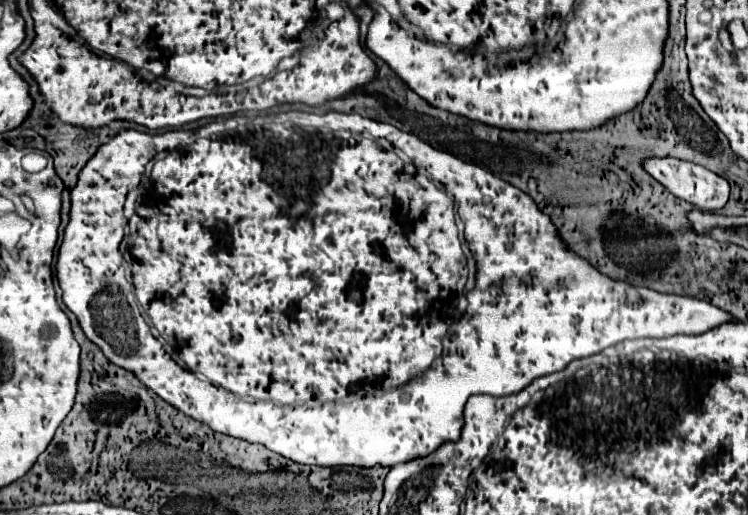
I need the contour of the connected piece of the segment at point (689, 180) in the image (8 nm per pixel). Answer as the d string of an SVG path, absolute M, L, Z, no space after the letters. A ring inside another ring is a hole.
M666 156L666 158L646 158L644 170L654 180L658 180L666 190L670 190L676 198L686 200L686 202L694 204L696 208L702 208L702 210L720 210L728 202L728 194L730 194L728 180L718 176L718 174L714 174L712 170L708 170L704 166L694 164L694 162L686 162L686 160L672 158L672 156Z

